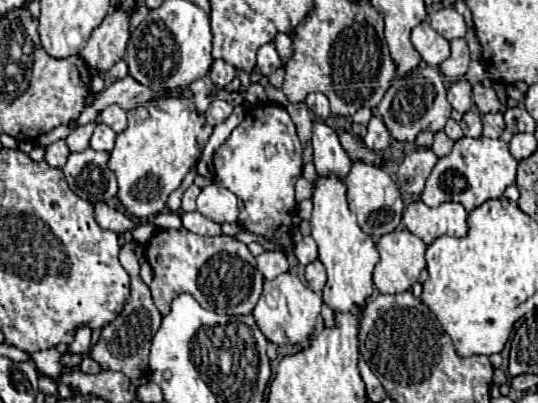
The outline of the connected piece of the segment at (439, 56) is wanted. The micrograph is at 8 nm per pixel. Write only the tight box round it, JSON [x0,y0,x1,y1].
[412,22,450,66]

